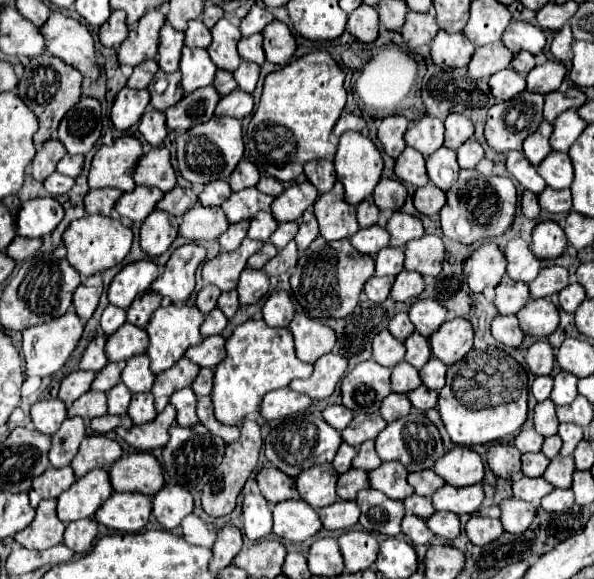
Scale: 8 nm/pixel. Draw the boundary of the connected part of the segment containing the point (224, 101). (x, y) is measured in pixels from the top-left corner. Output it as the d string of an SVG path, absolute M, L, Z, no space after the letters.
M235 90L227 96L223 96L217 104L215 116L231 116L231 118L245 118L253 112L253 96L243 92L243 90Z

